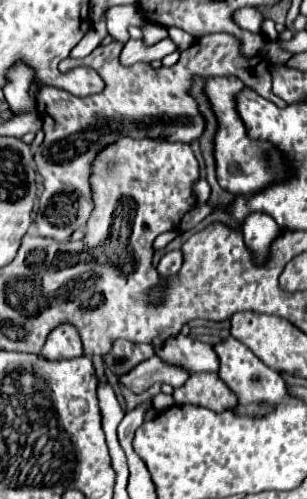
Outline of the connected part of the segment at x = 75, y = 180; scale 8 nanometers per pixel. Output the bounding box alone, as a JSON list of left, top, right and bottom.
[35,34,285,240]

